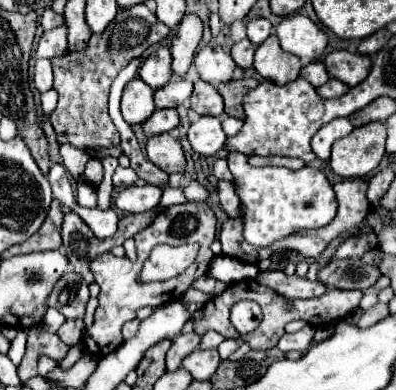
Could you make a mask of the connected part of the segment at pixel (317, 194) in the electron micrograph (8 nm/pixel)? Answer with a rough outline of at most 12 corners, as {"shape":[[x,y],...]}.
{"shape":[[229,153],[255,247],[335,217],[323,171]]}

